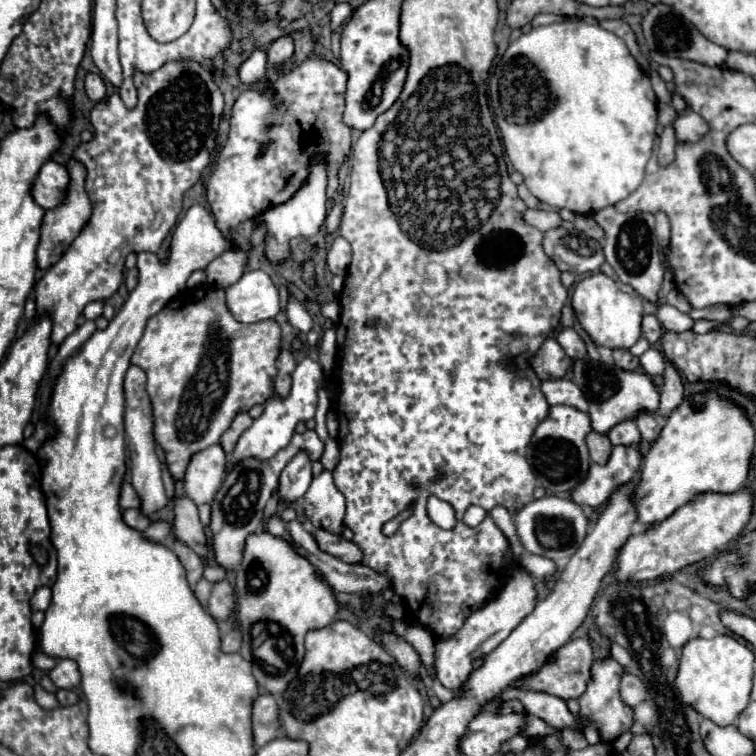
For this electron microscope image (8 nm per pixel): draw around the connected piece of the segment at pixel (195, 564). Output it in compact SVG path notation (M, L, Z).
M177 542L177 544L173 546L173 552L175 552L177 558L181 560L181 564L183 564L185 572L187 572L189 584L195 586L195 584L203 578L203 562L199 560L199 556L197 556L189 546L185 546L185 544L181 544L181 542Z

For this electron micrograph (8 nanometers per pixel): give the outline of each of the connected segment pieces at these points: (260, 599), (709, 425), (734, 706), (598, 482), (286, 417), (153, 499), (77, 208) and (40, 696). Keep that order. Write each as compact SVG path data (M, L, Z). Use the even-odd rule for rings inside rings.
M257 532L247 538L247 546L243 552L243 560L239 564L241 570L237 570L237 618L239 628L245 634L245 652L249 648L249 632L251 626L259 620L273 620L277 622L291 638L293 638L293 652L295 662L301 664L303 660L303 638L309 630L325 628L335 612L337 602L335 594L319 576L315 576L315 568L307 564L307 560L299 560L295 556L295 550L283 540L275 538L269 532Z
M717 390L683 398L669 414L659 440L643 460L633 502L641 524L657 524L703 492L737 492L747 480L755 450L755 430L747 412Z
M717 636L711 640L693 638L683 646L677 674L677 688L685 704L719 726L729 726L745 710L753 680L753 652L733 636Z
M615 446L605 466L591 464L585 480L575 488L571 498L591 508L603 506L609 496L623 484L631 482L639 470L643 456L635 446Z
M303 358L295 372L291 374L291 390L285 398L281 396L273 396L267 404L265 404L265 410L263 414L253 420L253 424L241 434L235 450L233 450L233 460L231 464L237 464L239 460L243 458L249 458L249 456L255 456L259 460L267 460L271 456L275 456L281 448L285 448L289 442L291 442L291 436L295 432L295 426L297 422L307 422L315 416L315 406L317 406L317 390L319 390L319 382L323 380L323 368L319 362L311 360L311 358Z
M129 366L125 374L125 436L127 436L127 450L131 458L131 484L141 496L143 504L141 510L145 514L153 514L167 504L163 480L161 480L161 462L155 452L155 436L153 436L153 412L151 400L145 390L147 376L139 366Z
M69 160L67 170L71 174L71 184L69 184L67 198L63 200L63 204L59 208L53 208L53 210L45 212L43 226L41 226L41 240L39 240L39 246L37 246L37 266L43 268L43 270L51 268L65 254L65 250L71 246L71 242L79 236L79 232L83 230L83 226L91 218L91 200L85 194L83 168L79 168L79 164L71 164L71 160Z
M39 684L35 686L35 700L37 700L37 704L39 704L39 706L43 706L43 708L47 708L47 710L51 710L51 708L57 708L57 706L59 706L57 696L55 696L55 694L51 694L51 692L47 692L47 690L43 690Z

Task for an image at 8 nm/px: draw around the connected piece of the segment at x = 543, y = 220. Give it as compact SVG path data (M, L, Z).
M527 210L525 212L525 222L539 228L541 232L547 232L551 228L561 226L561 216L557 212L545 212L545 210Z

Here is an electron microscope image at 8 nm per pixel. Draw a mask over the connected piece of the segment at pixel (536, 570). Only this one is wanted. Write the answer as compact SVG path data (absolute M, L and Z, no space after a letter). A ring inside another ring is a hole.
M525 554L523 560L521 560L521 566L535 578L535 580L545 580L549 576L553 576L559 566L549 560L549 558L543 558L543 556L535 556L535 554Z

